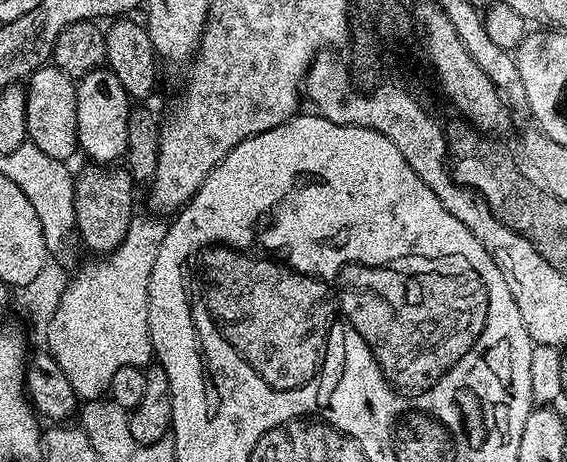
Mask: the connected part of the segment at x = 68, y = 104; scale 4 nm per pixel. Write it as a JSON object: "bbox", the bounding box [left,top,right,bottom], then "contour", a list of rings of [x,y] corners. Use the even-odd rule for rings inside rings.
{"bbox":[25,65,79,161],"contour":[[[53,65],[39,67],[25,83],[28,140],[48,156],[64,161],[71,161],[79,151],[76,86],[76,80],[61,73],[61,69]]]}

